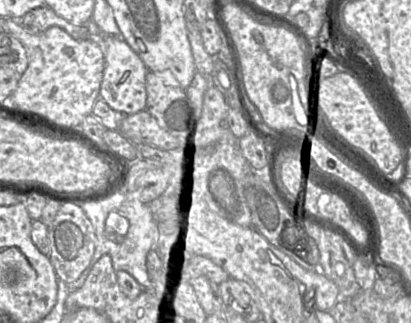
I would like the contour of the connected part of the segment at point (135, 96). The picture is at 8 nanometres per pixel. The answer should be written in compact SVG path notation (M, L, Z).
M101 34L101 49L104 53L105 66L99 99L102 99L112 109L125 115L146 110L146 76L149 70L143 61L121 36Z

